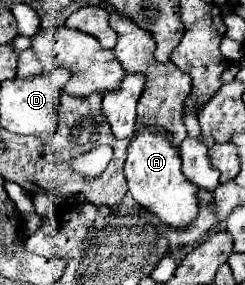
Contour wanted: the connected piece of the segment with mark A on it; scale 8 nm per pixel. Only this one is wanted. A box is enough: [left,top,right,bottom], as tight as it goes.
[125,127,197,227]

